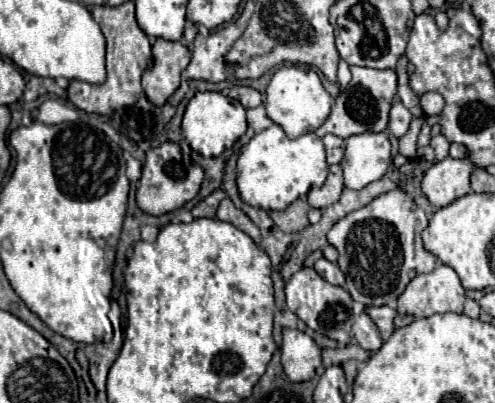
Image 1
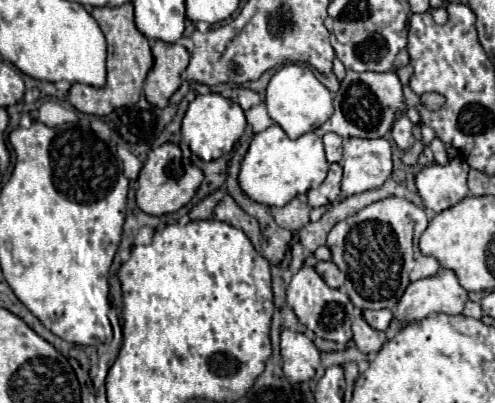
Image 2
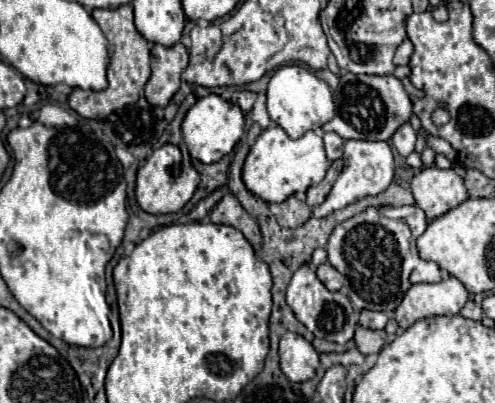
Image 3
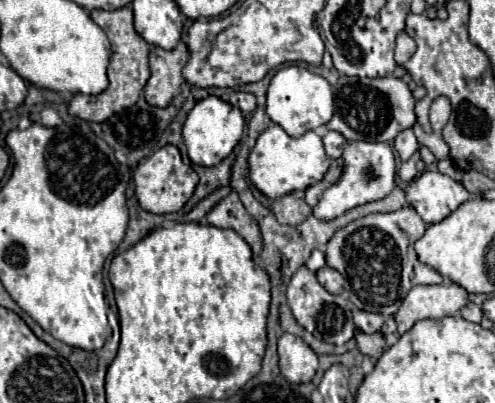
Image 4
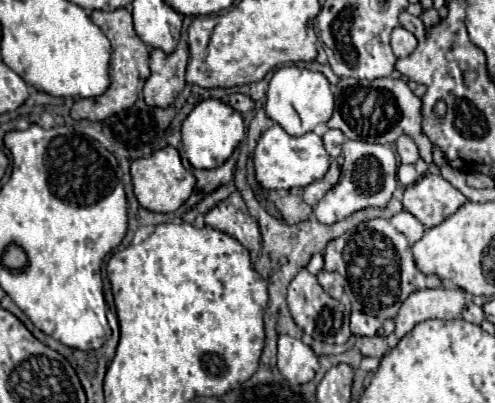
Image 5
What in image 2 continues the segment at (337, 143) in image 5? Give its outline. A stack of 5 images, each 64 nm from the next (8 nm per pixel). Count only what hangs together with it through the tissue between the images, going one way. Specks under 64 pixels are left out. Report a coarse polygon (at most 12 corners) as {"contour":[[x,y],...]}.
{"contour":[[334,132],[322,141],[328,162],[342,160],[342,138]]}

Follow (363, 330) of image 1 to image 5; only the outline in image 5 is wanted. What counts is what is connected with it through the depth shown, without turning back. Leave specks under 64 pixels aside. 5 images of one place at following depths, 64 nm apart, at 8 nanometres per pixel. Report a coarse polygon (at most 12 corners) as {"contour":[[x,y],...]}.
{"contour":[[386,336],[360,338],[362,356],[382,358],[388,352]]}

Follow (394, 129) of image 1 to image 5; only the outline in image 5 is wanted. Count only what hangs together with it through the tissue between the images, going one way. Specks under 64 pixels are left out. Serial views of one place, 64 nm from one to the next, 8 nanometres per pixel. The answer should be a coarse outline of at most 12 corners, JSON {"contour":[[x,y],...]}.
{"contour":[[398,138],[396,150],[402,164],[420,158],[414,140]]}

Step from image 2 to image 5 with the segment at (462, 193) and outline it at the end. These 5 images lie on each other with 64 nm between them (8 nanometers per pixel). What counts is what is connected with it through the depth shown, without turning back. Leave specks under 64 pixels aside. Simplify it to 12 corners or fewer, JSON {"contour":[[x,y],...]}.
{"contour":[[440,174],[404,190],[402,206],[424,228],[466,202]]}

